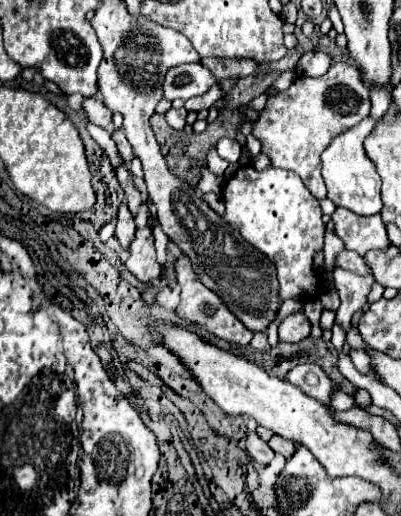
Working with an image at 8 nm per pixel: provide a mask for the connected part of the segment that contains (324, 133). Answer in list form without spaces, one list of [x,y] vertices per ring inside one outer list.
[[[339,62],[321,78],[297,78],[287,90],[267,100],[267,106],[253,122],[253,136],[261,142],[261,152],[271,158],[275,168],[297,172],[307,190],[317,198],[325,198],[325,182],[321,178],[321,152],[331,140],[359,124],[369,114],[369,88],[363,84],[359,70]]]

